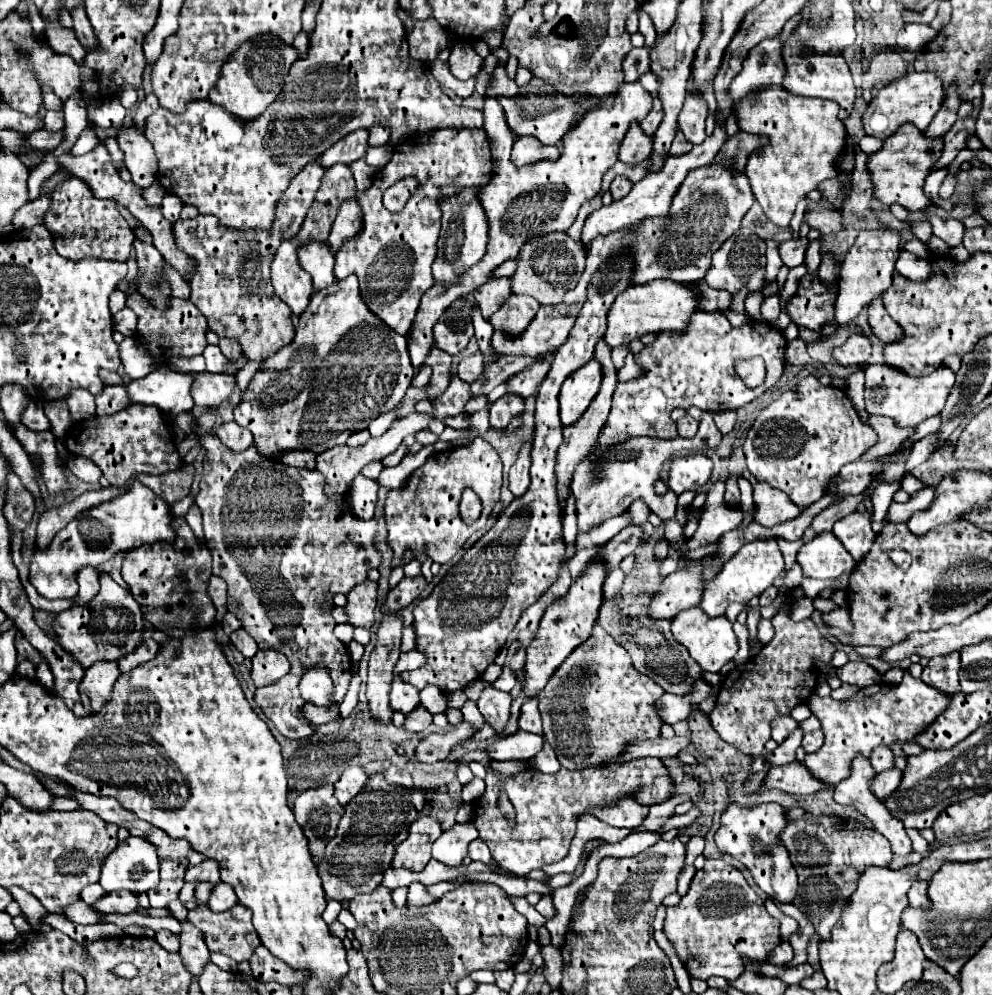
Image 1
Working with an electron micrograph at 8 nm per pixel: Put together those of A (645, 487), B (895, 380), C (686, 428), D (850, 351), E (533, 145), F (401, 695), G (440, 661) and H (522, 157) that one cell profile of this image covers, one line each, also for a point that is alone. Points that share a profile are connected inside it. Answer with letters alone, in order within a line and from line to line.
A
B
C
D
E H
F
G

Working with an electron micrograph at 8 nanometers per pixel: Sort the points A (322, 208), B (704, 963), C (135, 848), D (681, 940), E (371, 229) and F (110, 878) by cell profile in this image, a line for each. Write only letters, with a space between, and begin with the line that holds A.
A
B D
C F
E

